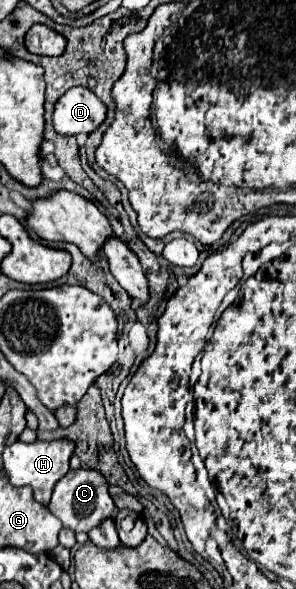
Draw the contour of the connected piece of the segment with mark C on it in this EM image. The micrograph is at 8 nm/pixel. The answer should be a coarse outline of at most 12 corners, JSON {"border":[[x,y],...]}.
{"border":[[69,470],[49,510],[65,528],[89,532],[117,508],[105,478]]}

